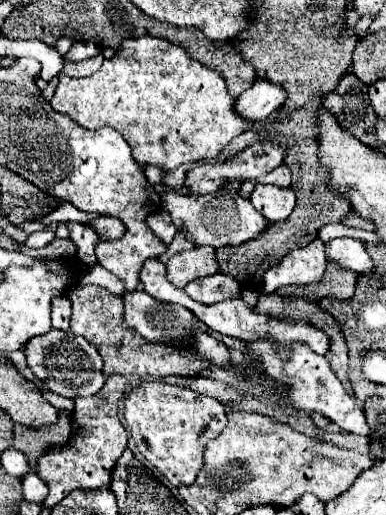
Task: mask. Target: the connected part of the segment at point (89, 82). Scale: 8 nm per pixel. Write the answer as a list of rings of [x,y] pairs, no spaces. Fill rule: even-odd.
[[[144,35],[138,39],[122,41],[114,57],[104,59],[102,69],[94,75],[74,79],[66,73],[60,73],[58,79],[60,83],[50,101],[52,109],[62,115],[68,115],[74,123],[78,123],[84,129],[116,129],[132,147],[132,157],[136,159],[136,163],[144,167],[156,165],[164,171],[170,171],[182,163],[214,159],[236,135],[250,129],[250,123],[246,123],[242,117],[234,113],[234,99],[228,95],[224,79],[216,71],[204,67],[202,63],[192,59],[184,49],[166,39]]]

